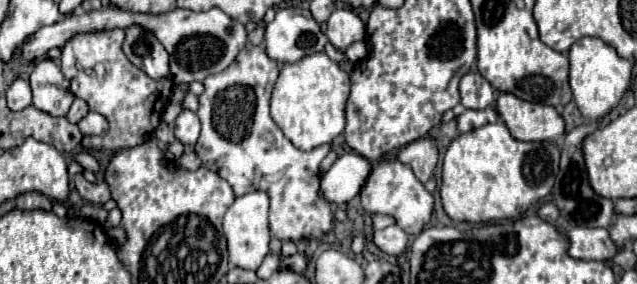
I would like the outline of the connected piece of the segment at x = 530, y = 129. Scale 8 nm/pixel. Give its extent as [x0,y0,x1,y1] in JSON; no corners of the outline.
[495,92,565,140]

